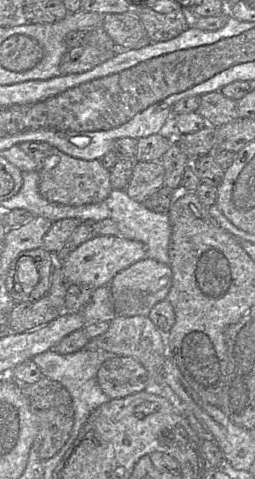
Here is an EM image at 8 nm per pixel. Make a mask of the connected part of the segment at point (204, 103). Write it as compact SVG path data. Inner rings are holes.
M220 91L202 95L197 112L213 127L219 127L239 118L237 102L224 96Z

